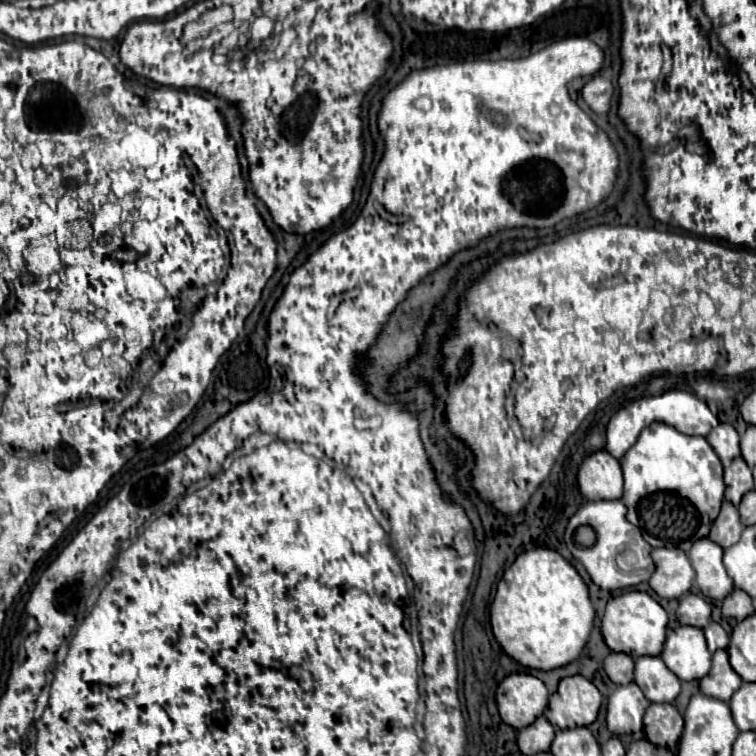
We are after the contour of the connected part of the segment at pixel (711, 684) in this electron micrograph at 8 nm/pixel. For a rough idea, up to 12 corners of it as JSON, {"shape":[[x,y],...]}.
{"shape":[[727,651],[713,653],[713,667],[699,683],[705,695],[729,701],[743,679]]}

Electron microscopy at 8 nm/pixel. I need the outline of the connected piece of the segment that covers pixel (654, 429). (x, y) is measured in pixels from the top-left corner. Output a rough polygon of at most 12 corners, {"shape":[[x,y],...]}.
{"shape":[[651,423],[621,501],[651,547],[709,535],[723,465],[705,437]]}

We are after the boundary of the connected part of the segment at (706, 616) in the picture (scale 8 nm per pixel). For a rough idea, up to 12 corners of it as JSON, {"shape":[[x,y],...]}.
{"shape":[[699,595],[679,599],[681,625],[705,629],[711,623],[711,605]]}

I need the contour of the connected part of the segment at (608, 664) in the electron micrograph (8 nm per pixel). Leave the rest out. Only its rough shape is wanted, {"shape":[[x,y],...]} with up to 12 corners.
{"shape":[[609,653],[603,669],[617,685],[633,681],[633,659]]}

